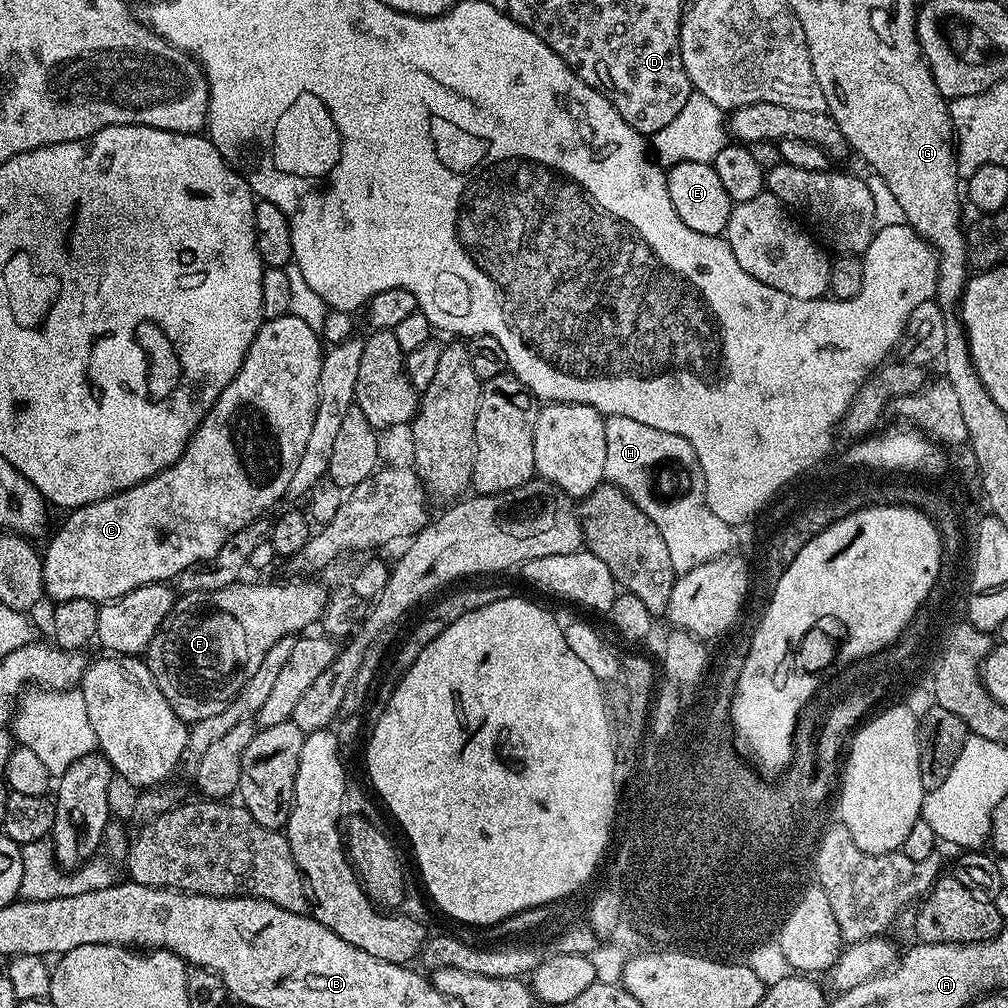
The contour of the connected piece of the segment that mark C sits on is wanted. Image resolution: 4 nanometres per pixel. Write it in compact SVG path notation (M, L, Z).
M291 314L287 316L283 316L282 318L274 318L273 320L265 320L263 324L261 324L260 329L258 330L258 334L254 338L254 342L250 342L250 350L248 351L248 357L242 362L242 366L238 370L238 374L231 382L226 386L226 390L222 390L222 394L217 398L215 402L212 404L212 409L208 411L208 413L202 418L202 422L196 428L196 431L193 432L192 437L190 438L190 442L186 446L186 450L182 453L179 458L172 463L166 470L162 470L158 473L157 476L151 476L148 480L144 480L138 486L134 486L130 490L122 490L118 494L114 494L110 498L102 498L98 502L90 502L86 506L82 506L81 508L71 509L67 513L68 516L64 520L64 525L61 526L60 529L57 530L56 533L52 536L52 541L48 544L48 549L43 549L42 559L44 565L42 566L42 578L44 579L44 595L52 602L59 602L61 600L73 600L74 598L86 598L87 600L94 600L97 602L107 602L109 600L117 600L118 598L122 598L126 594L130 594L134 590L138 590L142 586L146 586L147 584L162 584L165 582L175 581L176 577L180 575L182 570L186 570L187 568L193 568L196 564L202 564L209 560L216 559L218 553L222 550L222 546L229 540L238 530L242 530L249 524L250 522L254 522L255 520L261 519L265 515L264 511L267 508L272 508L276 503L279 502L280 499L285 499L288 496L288 487L290 486L290 478L294 478L294 470L298 470L298 462L302 459L302 450L306 450L306 442L310 438L310 429L314 427L314 414L318 410L318 378L322 374L322 362L324 361L325 349L323 347L320 348L320 344L322 345L321 337L318 335L318 332L312 329L310 326L306 324L306 322L302 322L301 318L294 317Z

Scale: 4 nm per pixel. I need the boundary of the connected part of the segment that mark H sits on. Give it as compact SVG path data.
M609 416L604 421L606 426L606 470L607 483L621 488L639 508L642 506L642 490L646 490L646 478L650 480L654 462L660 456L678 456L690 458L694 455L694 446L678 434L666 434L666 430L654 430L654 426L642 426L634 418Z

